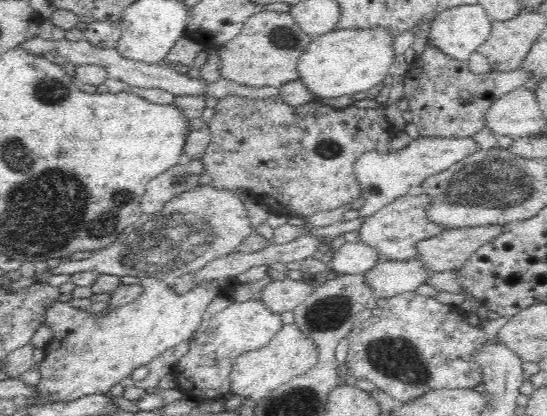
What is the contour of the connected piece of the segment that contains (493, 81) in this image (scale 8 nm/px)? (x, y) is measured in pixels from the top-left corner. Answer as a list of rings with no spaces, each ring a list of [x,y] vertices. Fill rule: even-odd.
[[[426,44],[419,56],[415,56],[410,70],[407,72],[404,84],[404,98],[409,101],[409,112],[414,114],[412,122],[416,124],[421,137],[472,137],[476,132],[486,127],[485,114],[501,96],[517,90],[523,86],[531,75],[525,69],[497,72],[489,71],[487,74],[475,75],[468,67],[468,61],[460,61],[447,56],[443,51]]]

